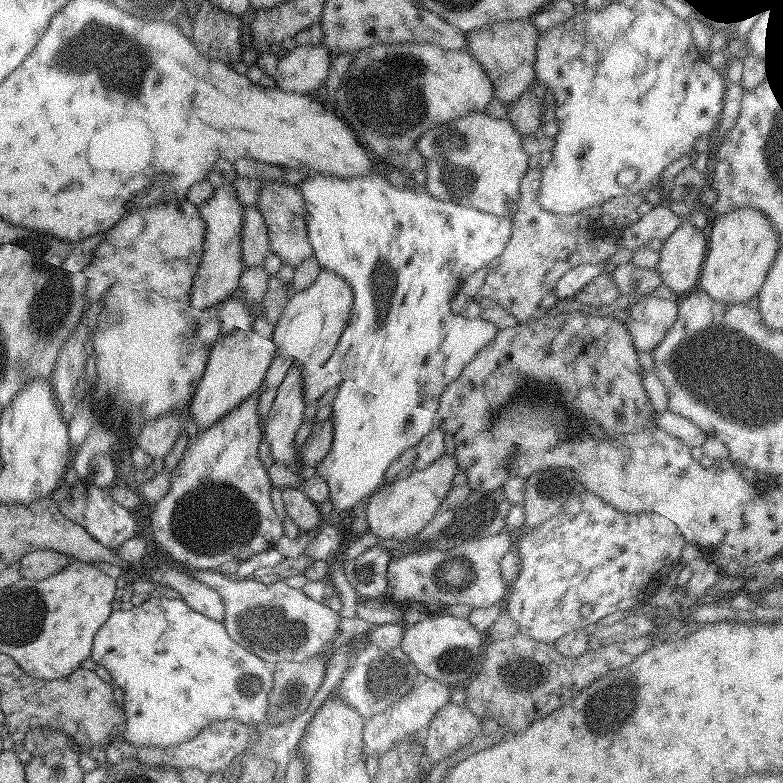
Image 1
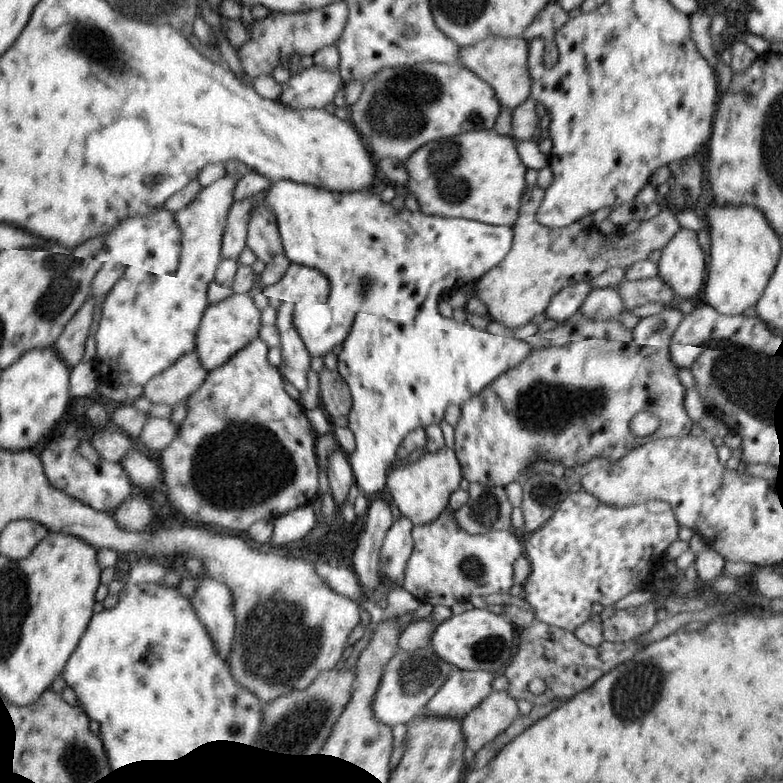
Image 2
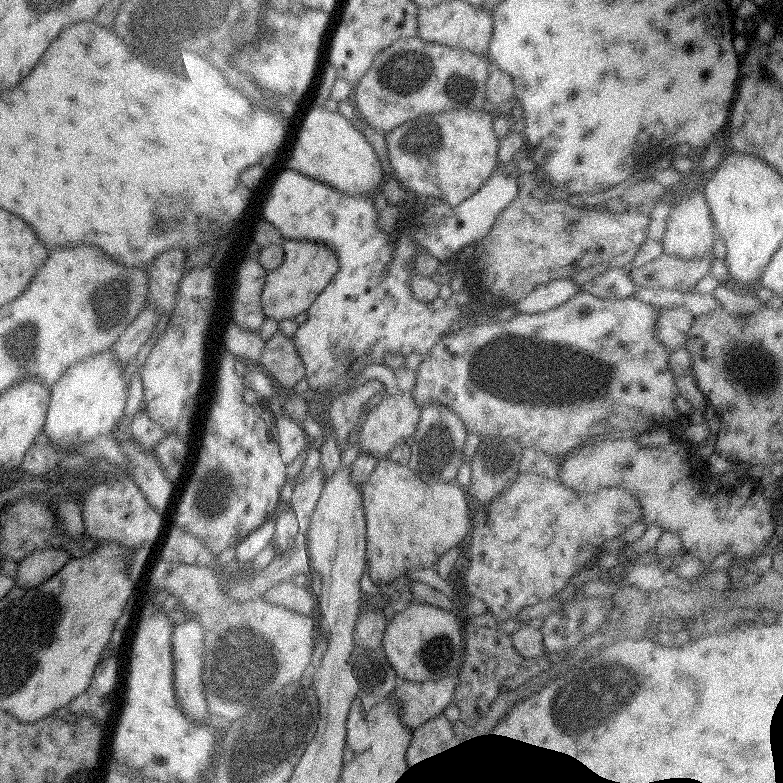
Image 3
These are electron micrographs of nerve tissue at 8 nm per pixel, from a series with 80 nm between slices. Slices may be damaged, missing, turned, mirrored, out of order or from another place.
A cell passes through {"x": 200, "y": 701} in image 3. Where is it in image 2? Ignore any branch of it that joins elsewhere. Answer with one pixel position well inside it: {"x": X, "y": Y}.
{"x": 214, "y": 605}

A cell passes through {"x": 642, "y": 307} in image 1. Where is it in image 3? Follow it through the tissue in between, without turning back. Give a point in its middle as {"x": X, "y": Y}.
{"x": 673, "y": 325}

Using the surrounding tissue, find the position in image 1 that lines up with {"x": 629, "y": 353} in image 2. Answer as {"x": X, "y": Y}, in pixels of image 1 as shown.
{"x": 597, "y": 337}

